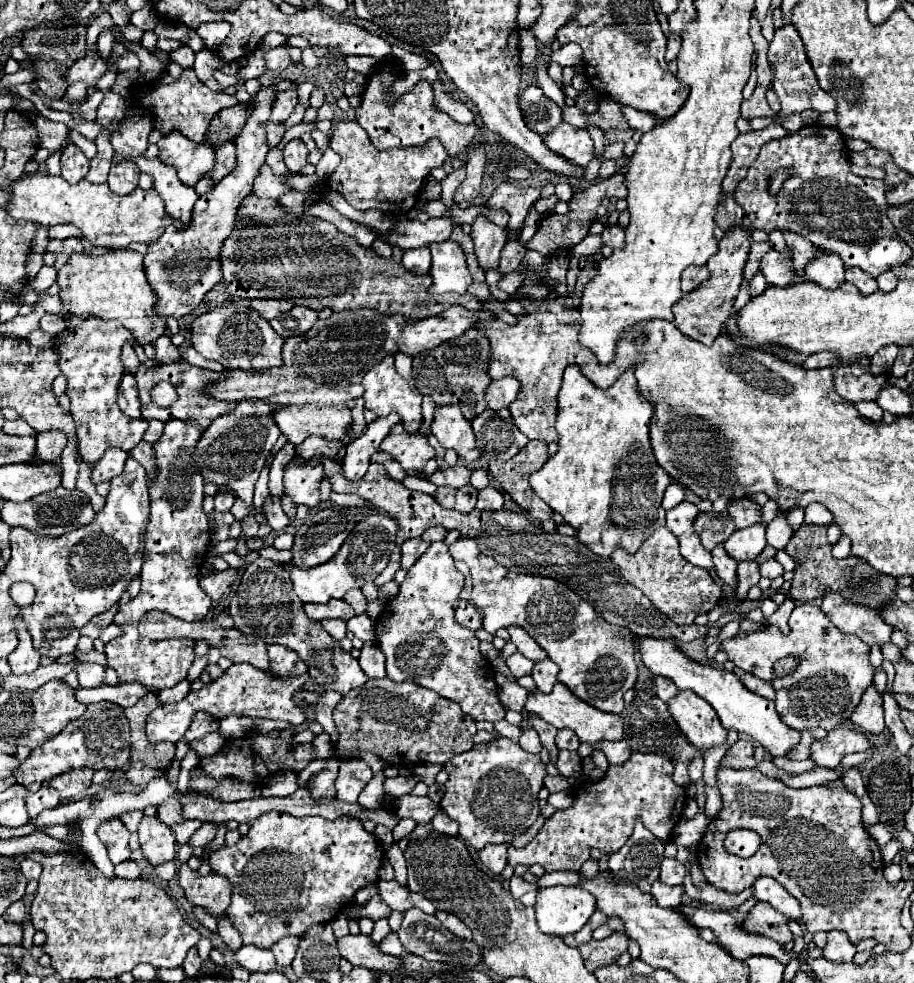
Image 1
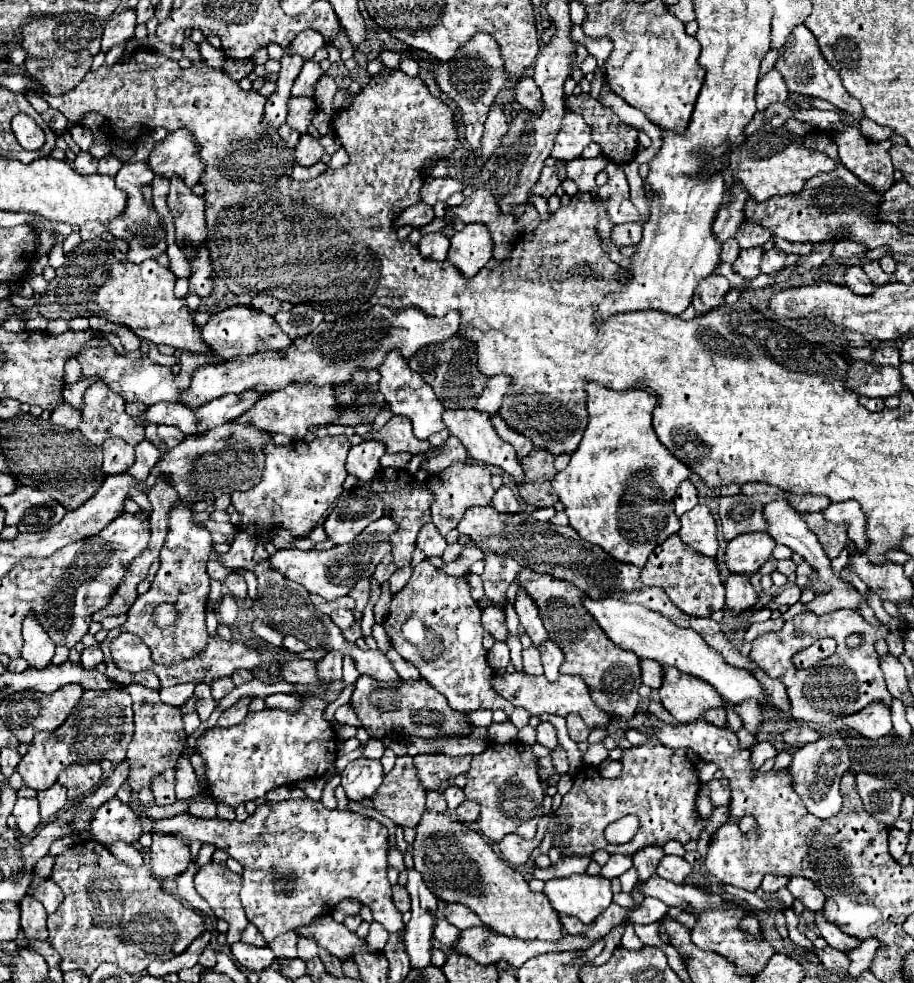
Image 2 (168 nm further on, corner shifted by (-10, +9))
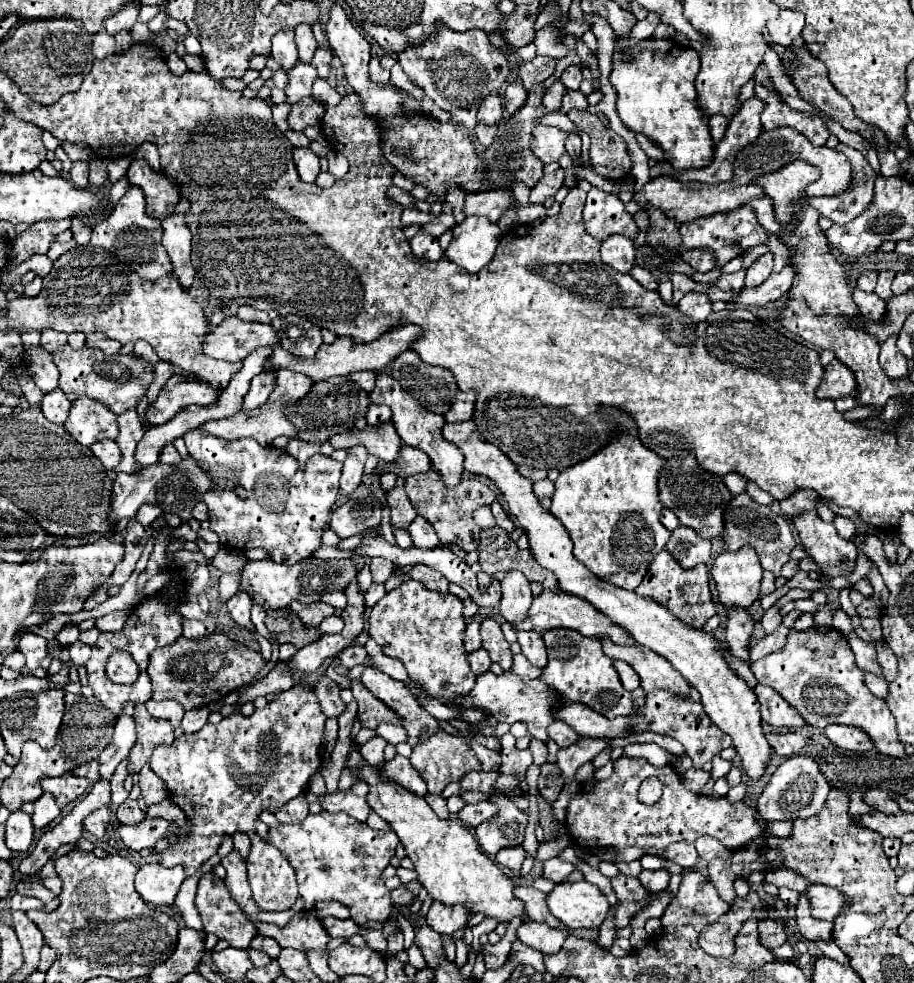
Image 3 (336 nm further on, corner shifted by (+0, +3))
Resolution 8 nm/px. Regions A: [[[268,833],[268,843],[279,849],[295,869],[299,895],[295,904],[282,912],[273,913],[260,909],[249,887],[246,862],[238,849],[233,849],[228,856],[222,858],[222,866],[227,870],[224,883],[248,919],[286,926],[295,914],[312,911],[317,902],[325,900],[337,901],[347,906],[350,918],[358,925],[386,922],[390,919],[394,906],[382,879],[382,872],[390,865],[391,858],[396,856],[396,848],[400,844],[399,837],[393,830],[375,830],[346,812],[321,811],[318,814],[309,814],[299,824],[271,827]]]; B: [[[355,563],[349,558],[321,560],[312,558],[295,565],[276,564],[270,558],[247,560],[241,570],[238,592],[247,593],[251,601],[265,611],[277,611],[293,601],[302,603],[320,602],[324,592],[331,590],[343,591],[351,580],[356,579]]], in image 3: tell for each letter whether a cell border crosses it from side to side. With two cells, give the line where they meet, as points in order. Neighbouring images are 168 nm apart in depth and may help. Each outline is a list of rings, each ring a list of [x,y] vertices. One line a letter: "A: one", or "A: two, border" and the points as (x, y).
A: one
B: one

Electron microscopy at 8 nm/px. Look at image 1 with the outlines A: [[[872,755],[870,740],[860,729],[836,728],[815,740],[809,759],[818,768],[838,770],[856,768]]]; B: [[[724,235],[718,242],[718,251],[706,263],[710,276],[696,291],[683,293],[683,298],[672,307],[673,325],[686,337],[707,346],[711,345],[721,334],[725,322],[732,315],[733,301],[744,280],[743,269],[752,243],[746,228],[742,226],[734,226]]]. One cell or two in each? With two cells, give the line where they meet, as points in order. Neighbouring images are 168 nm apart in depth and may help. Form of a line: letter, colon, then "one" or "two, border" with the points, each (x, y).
A: two, border (870, 749), (847, 754), (840, 761), (840, 768)
B: one

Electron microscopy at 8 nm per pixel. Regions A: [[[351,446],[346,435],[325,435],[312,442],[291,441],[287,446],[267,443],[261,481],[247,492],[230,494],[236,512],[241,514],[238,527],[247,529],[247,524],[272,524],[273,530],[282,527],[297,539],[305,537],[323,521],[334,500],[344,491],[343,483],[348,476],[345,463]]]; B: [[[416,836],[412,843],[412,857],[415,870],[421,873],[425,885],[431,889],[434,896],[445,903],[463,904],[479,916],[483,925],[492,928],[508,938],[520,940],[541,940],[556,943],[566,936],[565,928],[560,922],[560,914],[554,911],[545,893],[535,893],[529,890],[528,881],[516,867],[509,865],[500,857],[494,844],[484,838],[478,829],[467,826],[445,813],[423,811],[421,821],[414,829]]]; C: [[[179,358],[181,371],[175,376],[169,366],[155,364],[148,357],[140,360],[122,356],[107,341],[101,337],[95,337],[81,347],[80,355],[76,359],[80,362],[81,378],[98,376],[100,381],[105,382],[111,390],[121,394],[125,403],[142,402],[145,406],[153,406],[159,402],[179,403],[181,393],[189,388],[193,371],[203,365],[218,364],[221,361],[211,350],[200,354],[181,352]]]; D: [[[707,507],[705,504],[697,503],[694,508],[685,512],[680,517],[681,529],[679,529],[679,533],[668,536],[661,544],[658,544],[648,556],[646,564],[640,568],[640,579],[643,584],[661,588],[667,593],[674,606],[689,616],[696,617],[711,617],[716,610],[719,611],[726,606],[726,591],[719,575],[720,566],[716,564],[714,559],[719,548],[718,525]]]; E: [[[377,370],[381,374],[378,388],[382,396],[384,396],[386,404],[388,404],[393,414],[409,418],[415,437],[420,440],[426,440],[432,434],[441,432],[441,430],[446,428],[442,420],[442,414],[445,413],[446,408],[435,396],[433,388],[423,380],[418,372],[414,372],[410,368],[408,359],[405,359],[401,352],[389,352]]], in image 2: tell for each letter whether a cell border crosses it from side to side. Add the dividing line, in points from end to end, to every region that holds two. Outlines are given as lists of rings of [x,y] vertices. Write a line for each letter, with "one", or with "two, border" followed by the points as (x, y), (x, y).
A: one
B: one
C: one
D: two, border (678, 533), (678, 537), (683, 542), (713, 559)
E: one

